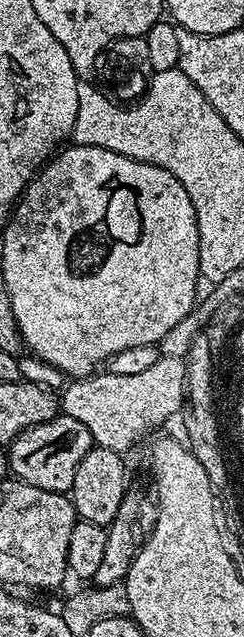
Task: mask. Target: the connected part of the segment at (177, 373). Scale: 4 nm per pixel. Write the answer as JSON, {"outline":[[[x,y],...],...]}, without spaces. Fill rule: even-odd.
{"outline":[[[159,356],[157,360],[147,369],[138,369],[135,373],[98,371],[88,377],[71,380],[70,386],[60,393],[61,412],[84,423],[97,448],[129,454],[129,449],[141,437],[149,438],[158,431],[153,429],[160,428],[178,412],[181,414],[188,397],[187,362],[181,357]]]}

